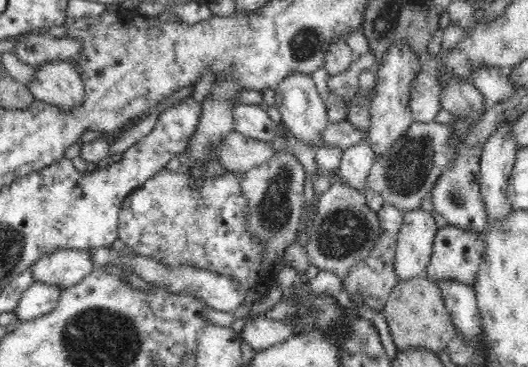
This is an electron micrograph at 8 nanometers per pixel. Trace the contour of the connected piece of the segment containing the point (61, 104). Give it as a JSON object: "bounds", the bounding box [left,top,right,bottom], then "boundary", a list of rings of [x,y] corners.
{"bounds":[29,60,85,113],"boundary":[[[69,60],[43,64],[31,78],[29,89],[34,100],[49,104],[61,113],[75,111],[85,96],[83,79]]]}

